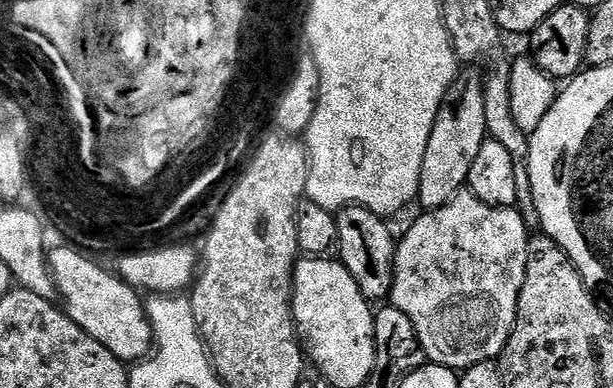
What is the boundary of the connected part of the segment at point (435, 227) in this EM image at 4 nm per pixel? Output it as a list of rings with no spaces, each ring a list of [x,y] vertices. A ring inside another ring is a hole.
[[[468,191],[457,193],[447,204],[438,209],[422,212],[420,215],[422,217],[402,237],[400,234],[399,240],[395,245],[391,303],[399,311],[403,311],[403,315],[407,315],[407,319],[411,319],[411,327],[415,327],[415,335],[419,335],[419,343],[423,347],[426,358],[432,364],[442,365],[454,371],[464,371],[470,369],[475,363],[483,363],[484,361],[500,358],[517,318],[519,291],[523,287],[523,279],[527,271],[527,247],[529,246],[531,233],[525,224],[525,220],[521,218],[521,214],[517,212],[516,208],[496,209],[487,203],[483,203],[474,193]]]

